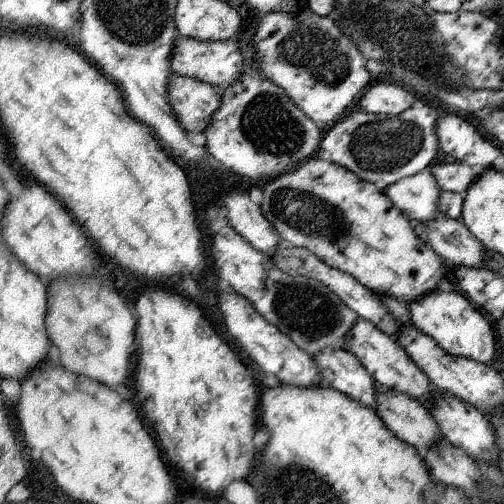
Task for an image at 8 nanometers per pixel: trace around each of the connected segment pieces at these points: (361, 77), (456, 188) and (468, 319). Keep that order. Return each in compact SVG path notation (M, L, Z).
M307 5L268 12L261 18L254 44L262 66L256 69L262 70L262 75L272 84L283 88L308 117L322 122L326 128L346 118L350 110L357 110L359 100L366 94L370 82L370 74L364 68L366 57L333 16L319 16Z
M460 161L428 166L428 172L436 178L441 191L463 194L478 180L479 172L473 166Z
M436 290L428 296L422 296L416 302L410 302L411 322L420 332L439 342L448 352L454 356L466 356L470 360L479 361L488 365L496 356L496 332L494 326L486 320L470 300L456 291L444 292Z

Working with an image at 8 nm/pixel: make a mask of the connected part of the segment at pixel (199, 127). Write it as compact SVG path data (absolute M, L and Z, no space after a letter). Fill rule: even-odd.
M172 74L168 102L182 128L190 132L204 132L222 106L223 97L215 85Z

